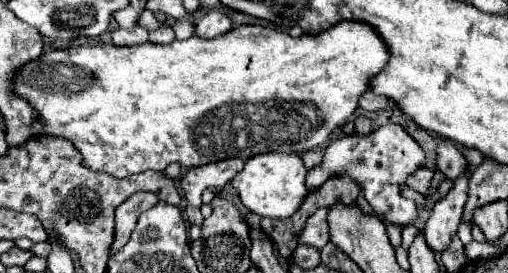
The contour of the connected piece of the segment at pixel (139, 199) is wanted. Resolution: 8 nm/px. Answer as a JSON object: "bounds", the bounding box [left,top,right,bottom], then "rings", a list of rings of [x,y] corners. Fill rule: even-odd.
{"bounds":[112,192,158,254],"rings":[[[138,192],[138,194],[130,196],[124,204],[118,206],[118,210],[116,210],[116,236],[114,236],[114,244],[112,244],[112,254],[118,252],[126,244],[140,214],[150,210],[156,204],[158,204],[158,196],[154,196],[154,192]]]}

